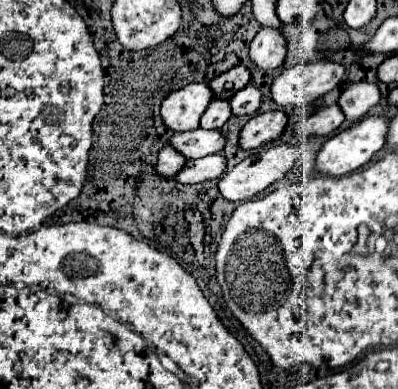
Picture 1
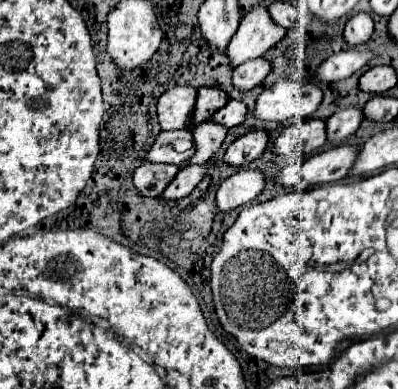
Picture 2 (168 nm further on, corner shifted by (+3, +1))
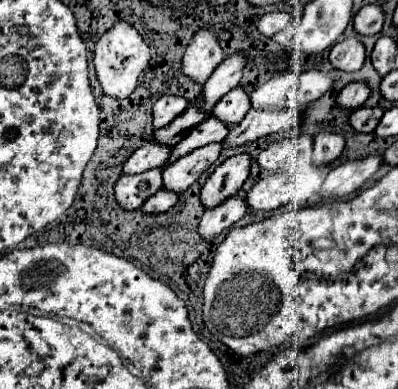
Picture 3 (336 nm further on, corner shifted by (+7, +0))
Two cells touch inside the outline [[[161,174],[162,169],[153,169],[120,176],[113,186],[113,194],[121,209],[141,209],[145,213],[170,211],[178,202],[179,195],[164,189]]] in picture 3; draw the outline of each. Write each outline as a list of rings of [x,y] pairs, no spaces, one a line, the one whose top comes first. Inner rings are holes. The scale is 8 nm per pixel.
[[[162,169],[146,170],[141,174],[123,174],[113,186],[113,194],[121,209],[141,209],[144,202],[163,187]]]
[[[162,187],[156,194],[153,194],[151,198],[148,198],[147,202],[141,206],[141,210],[145,213],[163,213],[170,211],[176,202],[179,200],[178,193],[172,193],[172,191],[165,190]]]

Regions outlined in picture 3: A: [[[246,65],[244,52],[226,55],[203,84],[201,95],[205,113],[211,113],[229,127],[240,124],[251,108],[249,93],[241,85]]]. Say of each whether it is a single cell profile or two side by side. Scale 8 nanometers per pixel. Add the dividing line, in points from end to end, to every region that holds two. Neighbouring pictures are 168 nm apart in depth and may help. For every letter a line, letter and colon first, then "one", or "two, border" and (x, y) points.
A: two, border (240, 83), (230, 89), (213, 106), (211, 113)

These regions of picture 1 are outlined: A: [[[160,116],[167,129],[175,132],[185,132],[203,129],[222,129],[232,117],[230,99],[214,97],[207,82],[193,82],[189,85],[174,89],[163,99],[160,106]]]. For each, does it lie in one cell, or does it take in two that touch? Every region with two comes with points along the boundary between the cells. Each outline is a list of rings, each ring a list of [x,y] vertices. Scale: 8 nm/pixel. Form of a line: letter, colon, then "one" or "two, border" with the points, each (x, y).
A: two, border (213, 96), (200, 116), (200, 127)

